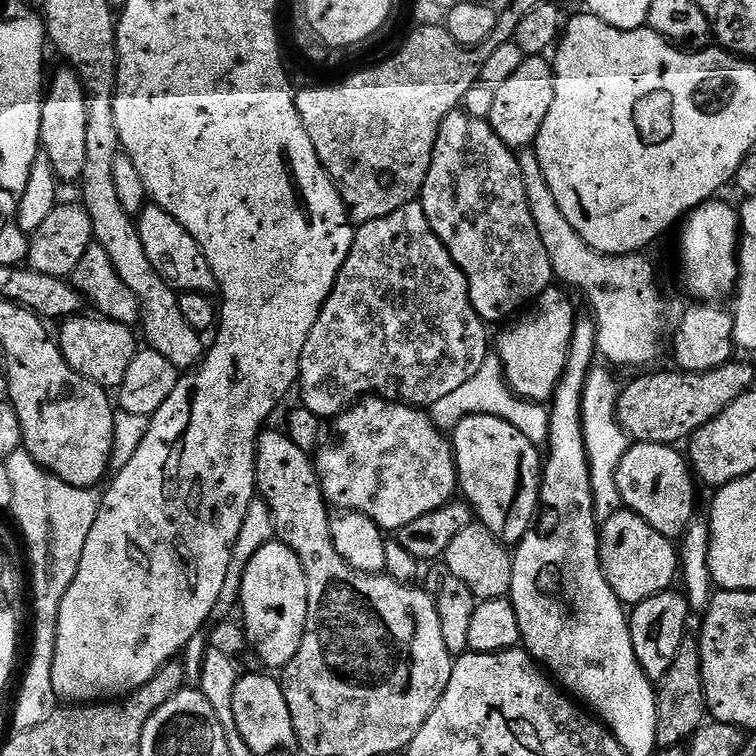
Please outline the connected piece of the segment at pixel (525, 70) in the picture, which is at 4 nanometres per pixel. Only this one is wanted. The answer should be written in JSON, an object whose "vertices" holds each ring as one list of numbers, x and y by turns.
{"vertices":[[547,55,525,56,522,66,518,66,514,75,496,85,494,107,490,109,487,121,494,134,498,134,508,148,519,150,535,145,542,122,546,122,546,114,550,114,550,106,554,103,555,85,556,70]]}

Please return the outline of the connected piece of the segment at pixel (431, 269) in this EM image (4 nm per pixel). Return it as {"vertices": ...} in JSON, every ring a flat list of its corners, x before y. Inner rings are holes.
{"vertices":[[419,202,407,204,402,206,402,210,394,210,394,214,386,214,386,218,366,222,355,229,350,254,318,314,318,322,314,322,314,330,310,330,310,338,306,338,306,346,302,346,298,381,299,392,301,391,299,403,321,418,341,416,356,401,373,394,383,396,385,400,400,401,413,406,431,406,434,402,446,398,446,394,458,390,458,386,463,386,469,378,474,378,474,374,478,374,478,366,482,366,482,362,490,354,488,328,486,321,472,308,466,274,462,274,454,258,450,258,450,250,442,246,438,234,430,230,430,222,426,222,426,210]]}

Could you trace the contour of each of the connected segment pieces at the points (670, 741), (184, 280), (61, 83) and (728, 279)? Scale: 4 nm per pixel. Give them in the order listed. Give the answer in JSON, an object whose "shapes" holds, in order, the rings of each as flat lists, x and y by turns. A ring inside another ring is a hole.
{"shapes":[[[686,638,678,650,678,658,674,658,674,666,666,670,666,674,658,682,656,688,656,713,658,714,658,730,656,731,656,747,678,748,692,739,697,731,706,723,704,691,702,690,702,662,700,661,700,642,696,638]],[[155,206,145,207,144,210,145,212,138,216,138,227,142,247,146,250,146,258,150,258,154,270,158,270,161,278,170,287,176,289,177,293,215,293,217,287,214,270,210,270,210,262,206,262,198,242,194,242,194,238,189,232,166,210]],[[63,66,51,73,46,84,44,105,42,106,42,126,40,127,40,147,43,155,50,158,57,181,79,181,86,167,86,114,88,113,88,93,80,75,71,66]],[[713,198,688,213,680,232,680,264,684,267,684,280,688,283,688,292,700,302,720,302,723,296,731,297,737,291,740,282,740,218,735,207,723,204,723,199]]]}

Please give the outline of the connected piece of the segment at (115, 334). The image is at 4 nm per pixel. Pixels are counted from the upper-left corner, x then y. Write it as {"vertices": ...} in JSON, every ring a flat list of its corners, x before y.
{"vertices":[[96,314,88,315,69,316,59,325,58,343,62,354,74,371,97,384,99,388,119,389,122,378,126,378,126,370,130,370,130,362,134,362,138,351,136,336,132,333,135,331,117,320,101,318]]}

